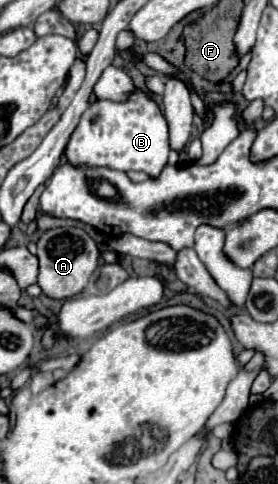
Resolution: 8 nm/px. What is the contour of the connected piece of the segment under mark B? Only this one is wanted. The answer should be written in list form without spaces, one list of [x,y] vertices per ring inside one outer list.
[[[136,88],[122,102],[94,100],[82,114],[78,128],[68,140],[64,156],[72,166],[88,168],[112,168],[112,170],[142,170],[150,176],[158,176],[166,166],[170,154],[168,122],[154,102],[150,92]]]

